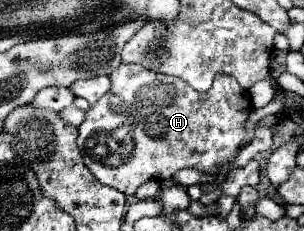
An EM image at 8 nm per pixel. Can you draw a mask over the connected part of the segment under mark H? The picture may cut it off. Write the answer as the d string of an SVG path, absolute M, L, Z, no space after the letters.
M120 64L112 74L112 88L100 102L92 104L86 112L84 122L78 126L78 146L88 170L104 186L112 186L124 194L134 194L138 186L148 180L170 180L180 168L194 168L202 174L220 176L228 166L222 180L222 194L238 196L242 186L256 186L260 178L260 164L250 160L244 168L236 166L236 156L246 140L246 120L250 114L250 96L240 84L228 74L216 74L214 84L208 92L192 90L184 80L146 70L136 64Z

